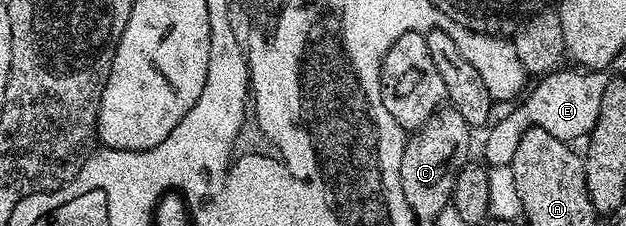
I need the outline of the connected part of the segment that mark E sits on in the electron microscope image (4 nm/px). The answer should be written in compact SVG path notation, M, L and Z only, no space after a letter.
M557 69L543 76L532 93L518 107L493 122L484 145L484 155L487 159L485 162L489 166L509 166L514 153L517 152L518 142L532 127L544 129L552 137L567 143L574 143L574 140L580 138L583 140L591 134L601 112L602 95L608 84L609 74L605 70L564 70Z

